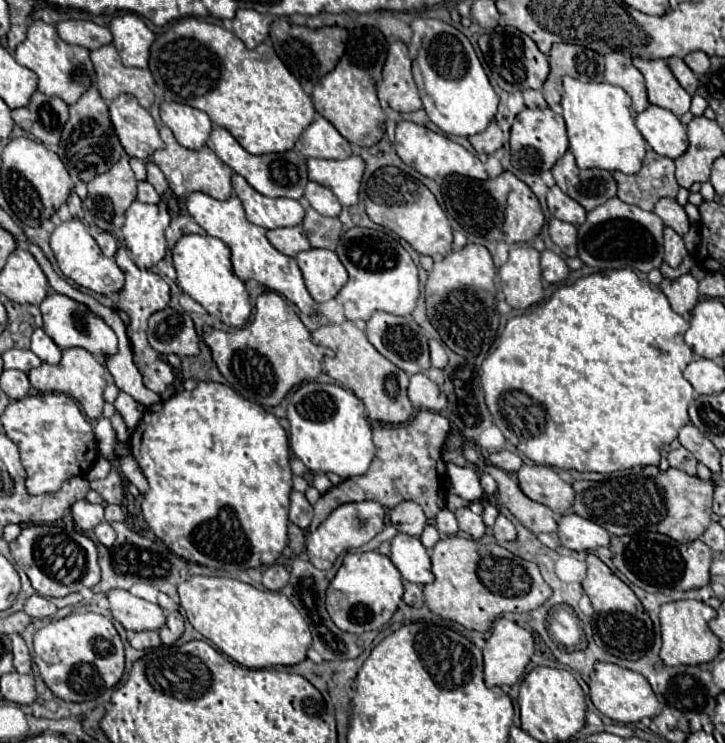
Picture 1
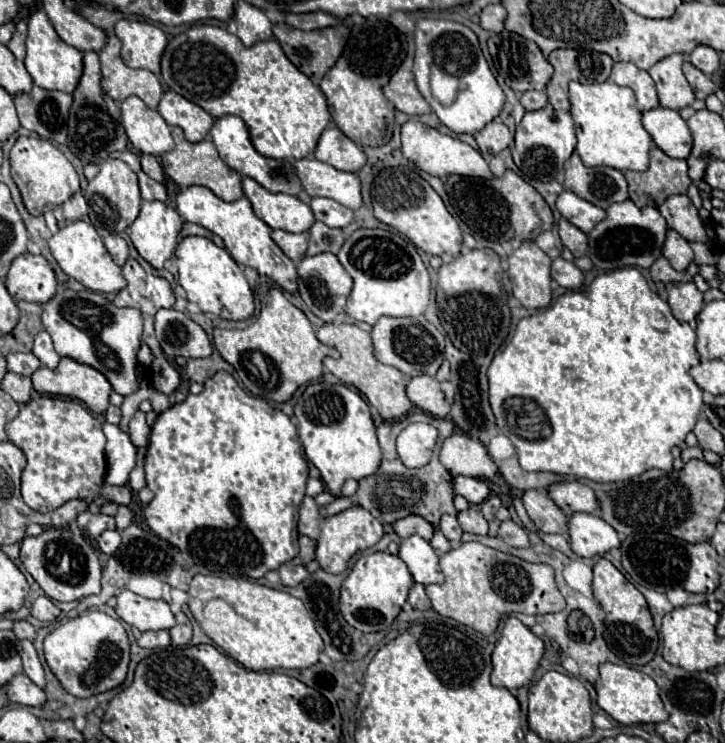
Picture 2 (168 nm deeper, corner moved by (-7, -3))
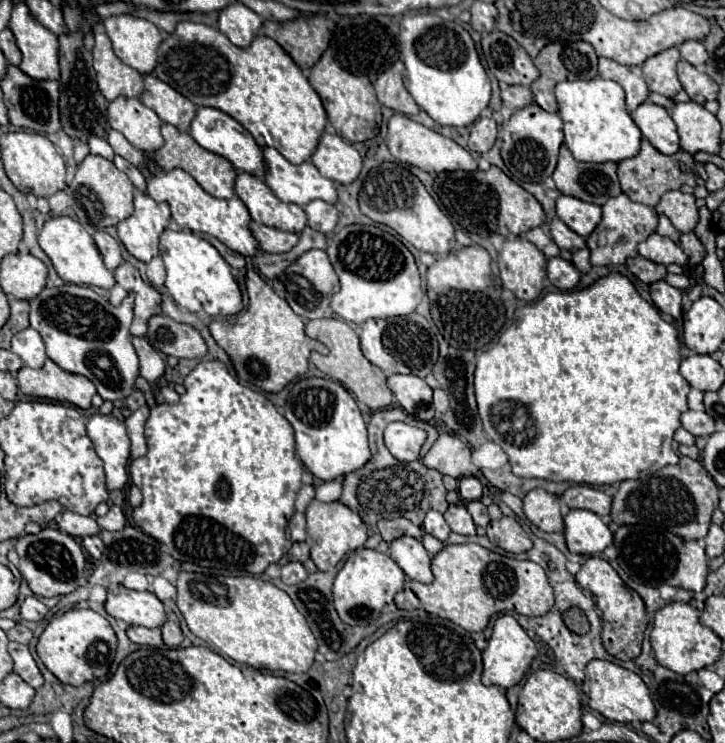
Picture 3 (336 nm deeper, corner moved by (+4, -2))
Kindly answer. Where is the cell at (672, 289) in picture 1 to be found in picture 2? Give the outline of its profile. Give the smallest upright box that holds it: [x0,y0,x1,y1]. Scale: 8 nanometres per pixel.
[666,283,704,327]

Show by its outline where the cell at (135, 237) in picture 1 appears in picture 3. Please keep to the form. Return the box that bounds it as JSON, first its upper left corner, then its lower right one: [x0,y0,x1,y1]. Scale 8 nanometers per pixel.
[117,194,171,262]

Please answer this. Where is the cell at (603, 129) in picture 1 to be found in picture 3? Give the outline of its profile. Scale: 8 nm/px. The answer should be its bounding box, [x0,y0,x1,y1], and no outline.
[555,80,641,162]

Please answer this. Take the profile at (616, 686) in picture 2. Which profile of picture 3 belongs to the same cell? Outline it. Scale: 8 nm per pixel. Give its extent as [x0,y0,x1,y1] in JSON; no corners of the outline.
[581,660,655,722]

